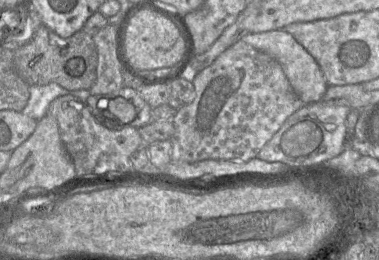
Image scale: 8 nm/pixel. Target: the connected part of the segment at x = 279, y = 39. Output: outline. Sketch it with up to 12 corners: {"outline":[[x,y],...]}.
{"outline":[[290,33],[241,39],[279,62],[304,104],[328,88],[313,56]]}

